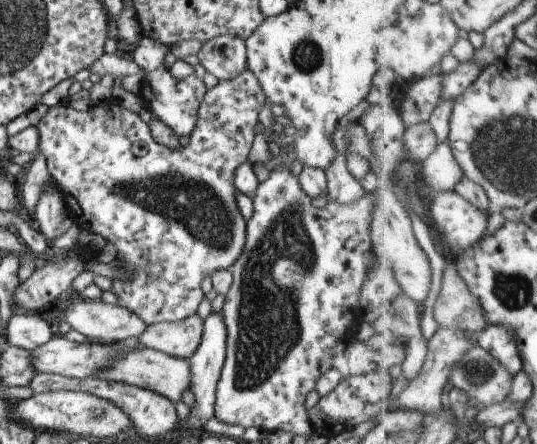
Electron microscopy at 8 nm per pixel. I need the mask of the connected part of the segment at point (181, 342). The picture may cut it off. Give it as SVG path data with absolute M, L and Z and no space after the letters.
M194 314L179 322L157 323L147 327L137 340L145 349L159 351L178 359L189 360L198 349L204 322Z

